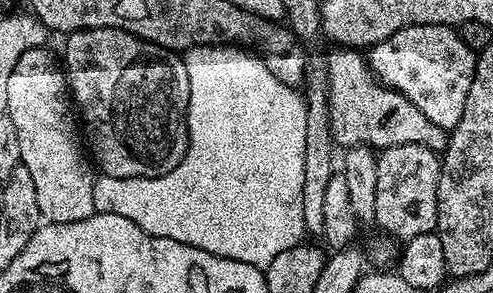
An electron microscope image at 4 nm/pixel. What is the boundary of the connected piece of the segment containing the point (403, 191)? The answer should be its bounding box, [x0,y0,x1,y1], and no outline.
[376,144,439,242]

